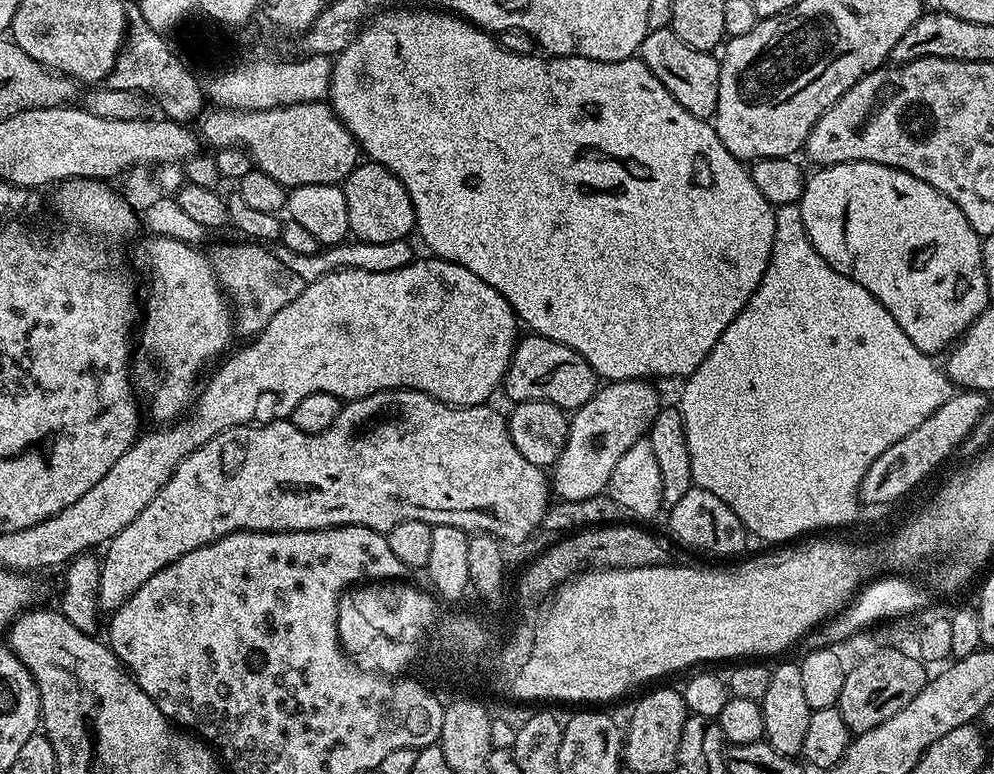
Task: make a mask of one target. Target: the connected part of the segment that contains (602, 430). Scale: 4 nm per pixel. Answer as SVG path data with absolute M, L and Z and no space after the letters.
M613 380L597 387L596 393L571 413L568 422L568 437L562 454L556 459L556 463L550 469L550 488L556 492L561 501L594 498L603 493L610 482L610 474L614 474L614 465L634 442L645 439L648 435L648 427L654 422L654 418L660 413L662 401L660 396L651 388L648 380Z

